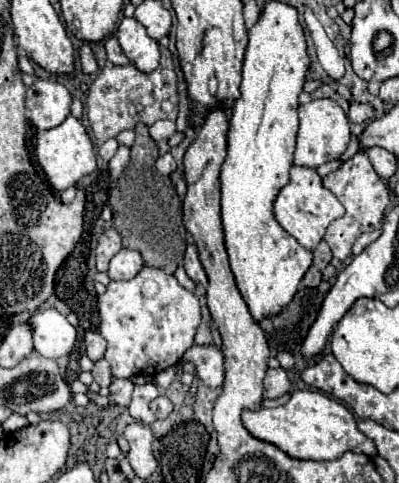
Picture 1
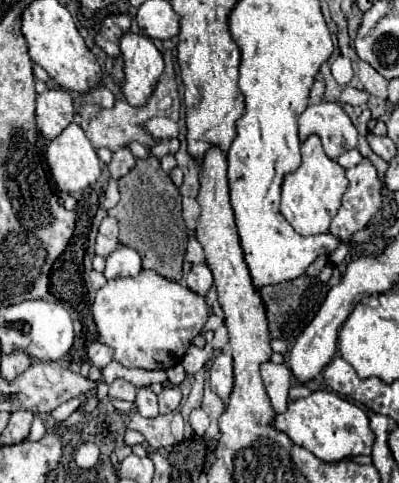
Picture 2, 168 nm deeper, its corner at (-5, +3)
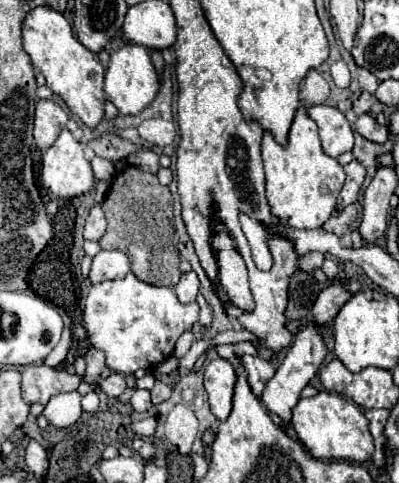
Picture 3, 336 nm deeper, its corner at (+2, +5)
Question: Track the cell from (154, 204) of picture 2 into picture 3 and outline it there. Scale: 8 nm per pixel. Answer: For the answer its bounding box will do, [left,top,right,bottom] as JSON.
[100,165,180,287]

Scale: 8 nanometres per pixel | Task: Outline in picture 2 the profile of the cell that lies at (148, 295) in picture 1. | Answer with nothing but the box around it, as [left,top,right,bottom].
[91,271,209,369]

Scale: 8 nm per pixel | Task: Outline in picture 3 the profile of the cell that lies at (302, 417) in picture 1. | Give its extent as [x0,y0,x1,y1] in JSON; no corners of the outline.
[290,391,374,461]

